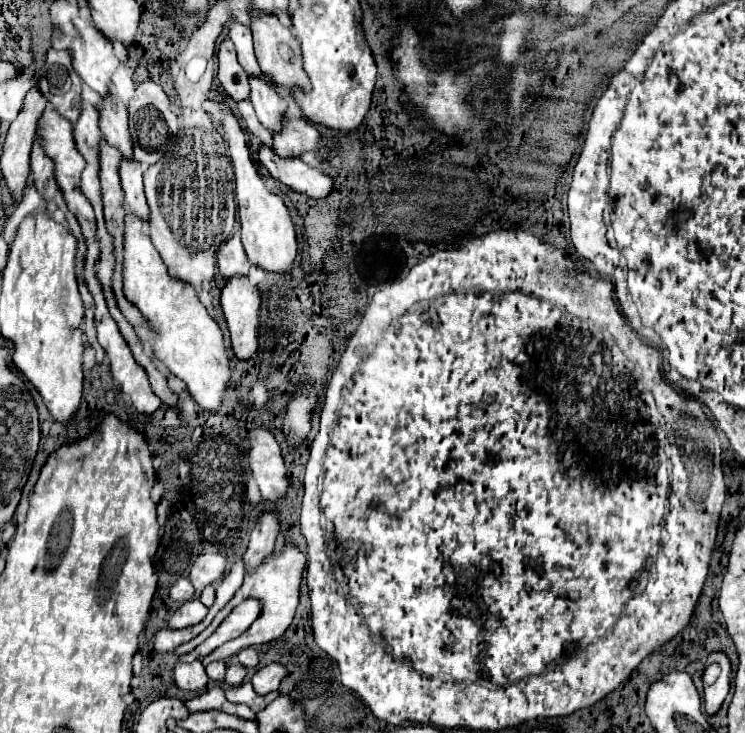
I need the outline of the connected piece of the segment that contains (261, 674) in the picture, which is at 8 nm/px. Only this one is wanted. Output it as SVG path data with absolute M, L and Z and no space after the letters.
M270 663L270 665L256 671L256 675L252 677L252 687L258 695L266 695L266 693L278 689L284 675L286 675L286 669L282 665Z

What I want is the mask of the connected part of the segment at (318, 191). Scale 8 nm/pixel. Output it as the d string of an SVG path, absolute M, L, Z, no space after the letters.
M268 147L260 149L260 163L274 179L278 179L296 193L304 193L310 199L324 199L334 187L334 179L330 175L312 171L302 159L278 157Z

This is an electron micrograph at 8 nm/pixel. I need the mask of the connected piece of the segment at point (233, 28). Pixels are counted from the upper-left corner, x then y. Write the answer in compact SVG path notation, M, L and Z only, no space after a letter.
M232 23L230 25L230 39L232 39L234 47L236 47L238 61L244 67L244 71L250 77L256 77L260 81L272 83L272 81L268 81L268 77L264 77L264 73L260 73L260 65L258 65L258 61L254 57L254 47L252 47L252 31L246 25Z

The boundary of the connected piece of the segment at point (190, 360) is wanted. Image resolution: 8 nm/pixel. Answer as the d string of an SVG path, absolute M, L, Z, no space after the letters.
M126 211L124 215L124 261L122 261L124 297L140 309L150 331L158 337L152 343L154 357L178 379L182 379L192 397L204 409L218 409L222 393L230 385L228 355L218 323L208 315L192 285L176 281L154 249L148 229L140 217Z

